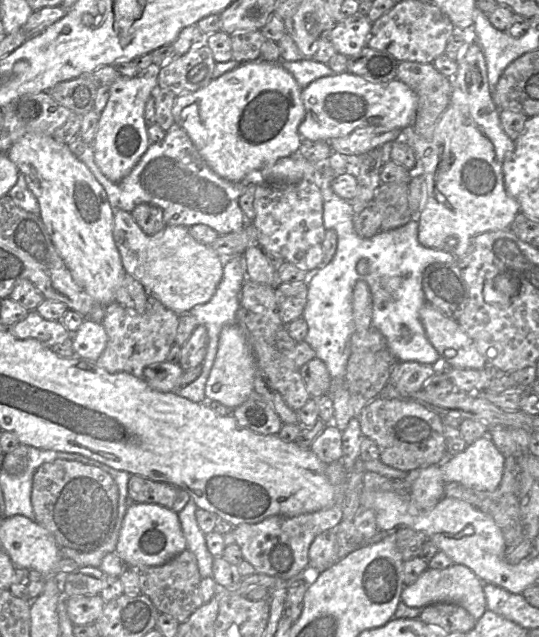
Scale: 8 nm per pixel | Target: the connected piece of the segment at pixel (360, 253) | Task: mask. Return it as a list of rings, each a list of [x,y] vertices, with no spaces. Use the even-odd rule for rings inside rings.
[[[331,169],[319,172],[324,228],[336,231],[337,247],[332,260],[311,273],[307,280],[307,303],[302,317],[308,325],[308,332],[304,341],[315,351],[316,358],[324,362],[333,379],[345,378],[351,355],[350,340],[355,331],[353,288],[357,281],[362,280],[369,285],[372,294],[372,326],[386,338],[387,349],[398,361],[439,366],[443,361],[428,340],[419,315],[426,302],[422,277],[430,264],[457,263],[457,258],[449,252],[427,248],[419,243],[416,216],[401,227],[380,231],[371,238],[358,236],[353,226],[358,208],[333,192],[331,184],[335,177],[336,173]]]

